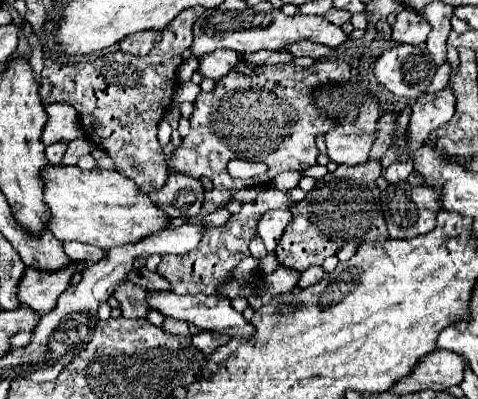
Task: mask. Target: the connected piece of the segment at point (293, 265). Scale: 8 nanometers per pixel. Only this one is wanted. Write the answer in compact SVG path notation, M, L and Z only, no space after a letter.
M365 162L357 166L337 166L335 172L319 178L305 200L293 204L293 220L285 228L277 244L277 260L281 266L303 272L313 264L321 264L327 256L335 256L341 246L353 242L379 244L389 240L385 218L381 212L381 192L375 180L383 174L379 162Z

